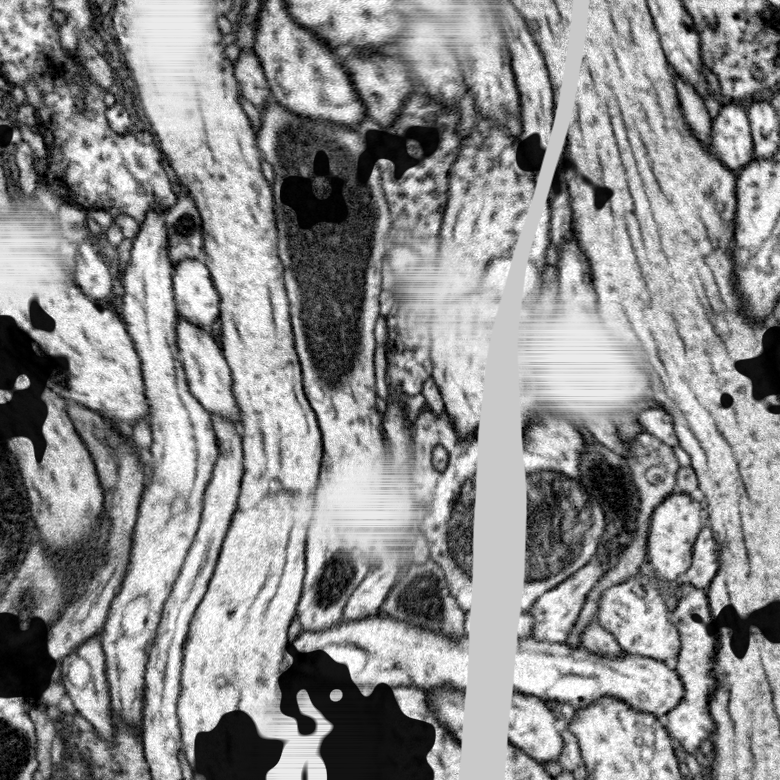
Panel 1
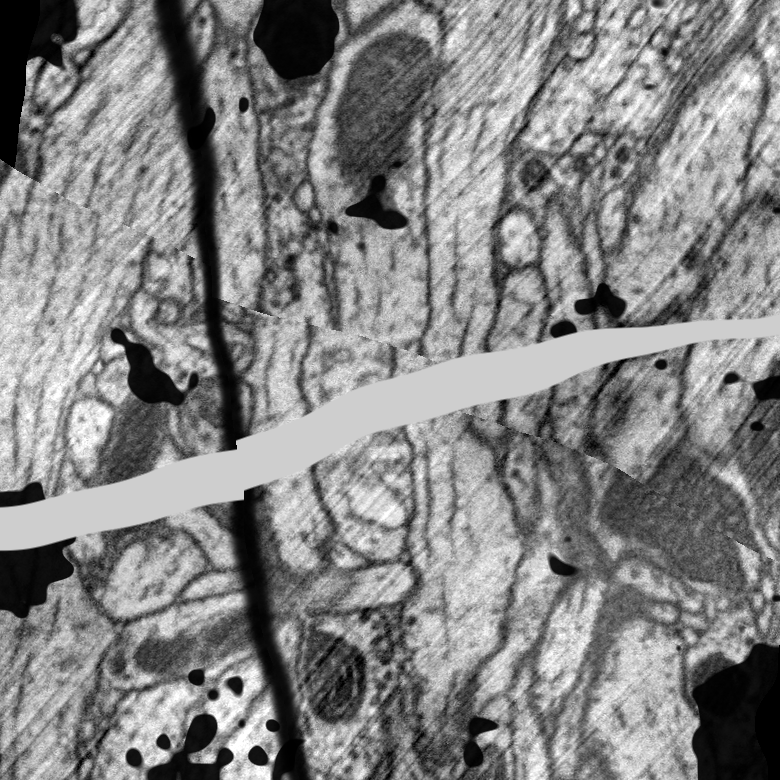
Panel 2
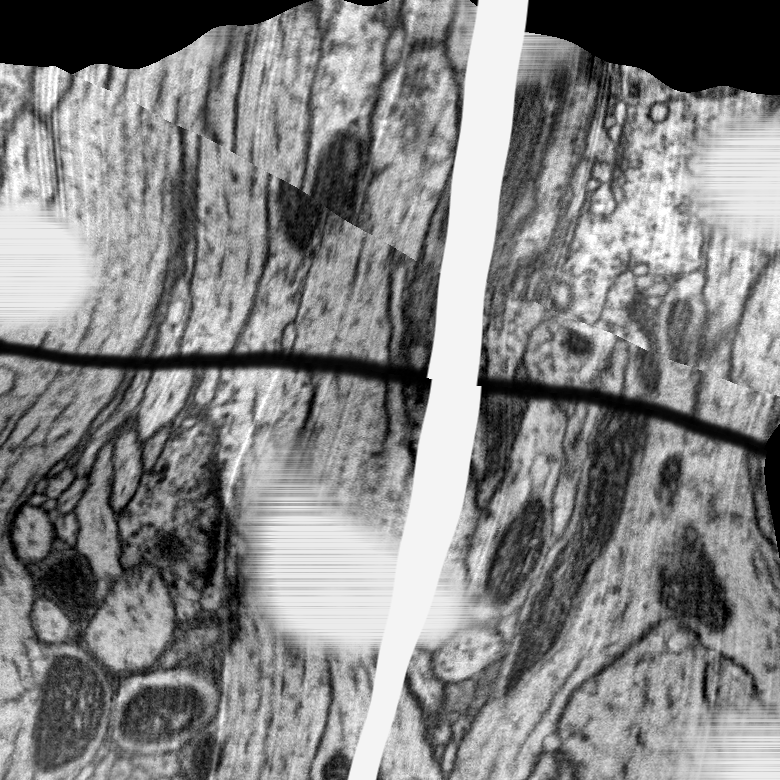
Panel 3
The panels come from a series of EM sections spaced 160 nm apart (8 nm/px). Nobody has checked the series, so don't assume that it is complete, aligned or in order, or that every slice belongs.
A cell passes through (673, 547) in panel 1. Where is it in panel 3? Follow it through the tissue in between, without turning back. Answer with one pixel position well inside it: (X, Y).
(33, 534)

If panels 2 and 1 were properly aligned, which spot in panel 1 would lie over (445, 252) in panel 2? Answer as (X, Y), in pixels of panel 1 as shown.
(275, 330)

